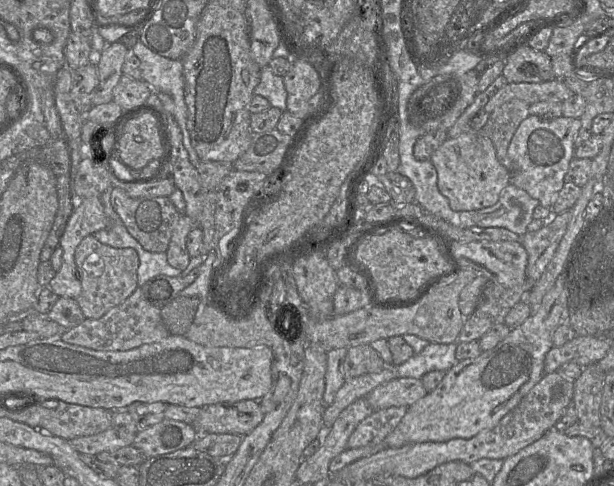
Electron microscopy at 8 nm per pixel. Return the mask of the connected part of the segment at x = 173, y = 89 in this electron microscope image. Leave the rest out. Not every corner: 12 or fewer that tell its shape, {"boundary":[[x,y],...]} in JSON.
{"boundary":[[141,41],[131,52],[153,92],[144,103],[173,115],[183,145],[187,129],[181,59],[157,54]]}

